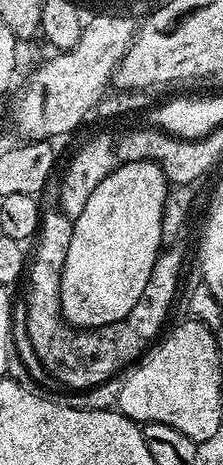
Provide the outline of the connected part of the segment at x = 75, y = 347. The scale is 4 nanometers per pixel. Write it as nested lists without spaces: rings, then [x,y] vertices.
[[[55,247],[55,291],[23,291],[27,334],[37,359],[52,380],[57,379],[71,389],[91,389],[105,382],[115,371],[134,364],[144,354],[145,341],[127,321],[81,334],[64,322],[60,313],[60,273],[66,251],[67,247]]]

